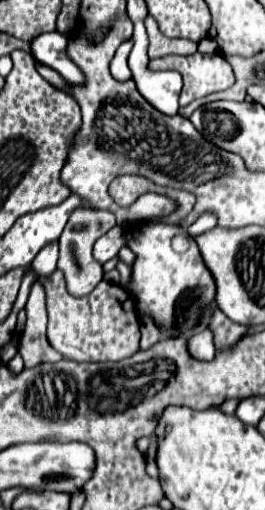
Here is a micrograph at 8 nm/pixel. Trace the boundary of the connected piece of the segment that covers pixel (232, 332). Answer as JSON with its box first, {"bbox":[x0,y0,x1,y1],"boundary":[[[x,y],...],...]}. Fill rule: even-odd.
{"bbox":[207,307,249,351],"boundary":[[[213,307],[213,311],[211,311],[207,329],[213,333],[213,343],[215,343],[217,351],[233,347],[249,331],[247,325],[237,325],[233,321],[229,321],[217,307]]]}

